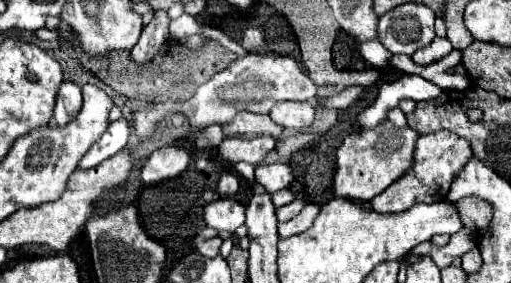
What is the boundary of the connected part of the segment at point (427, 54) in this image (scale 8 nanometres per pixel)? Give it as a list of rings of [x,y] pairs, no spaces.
[[[436,37],[428,47],[418,49],[416,55],[420,55],[420,65],[428,65],[428,63],[434,63],[434,61],[442,59],[442,57],[448,55],[450,51],[452,51],[452,43],[450,43],[448,39]]]

